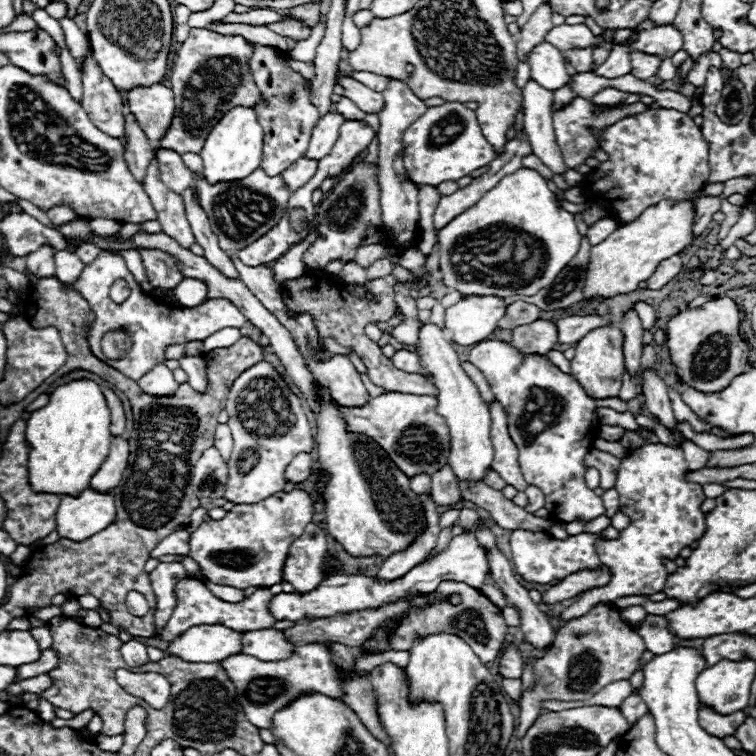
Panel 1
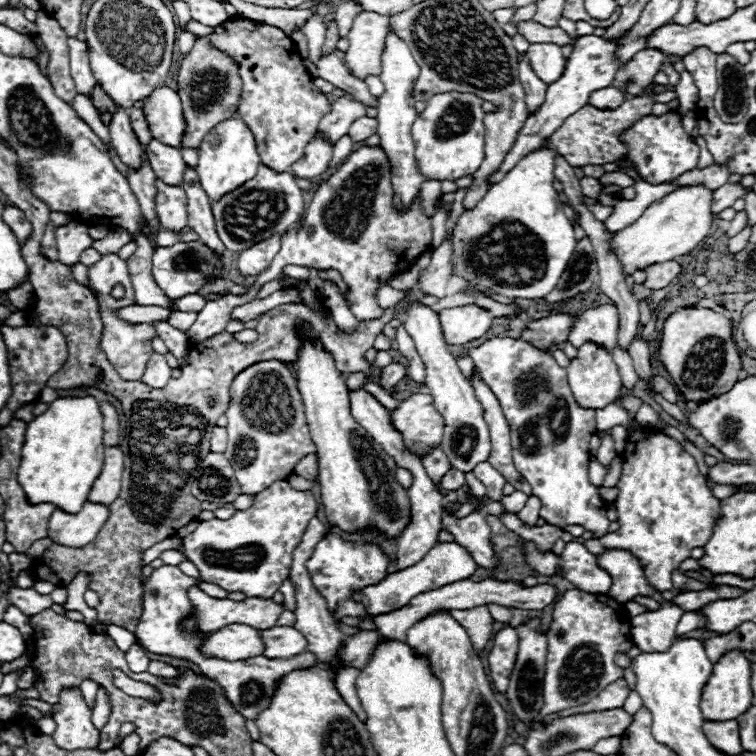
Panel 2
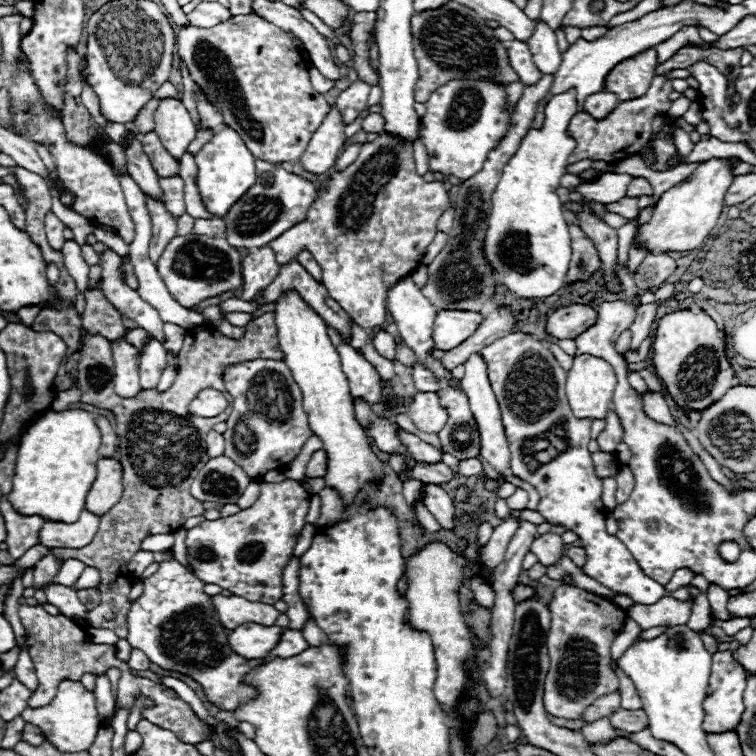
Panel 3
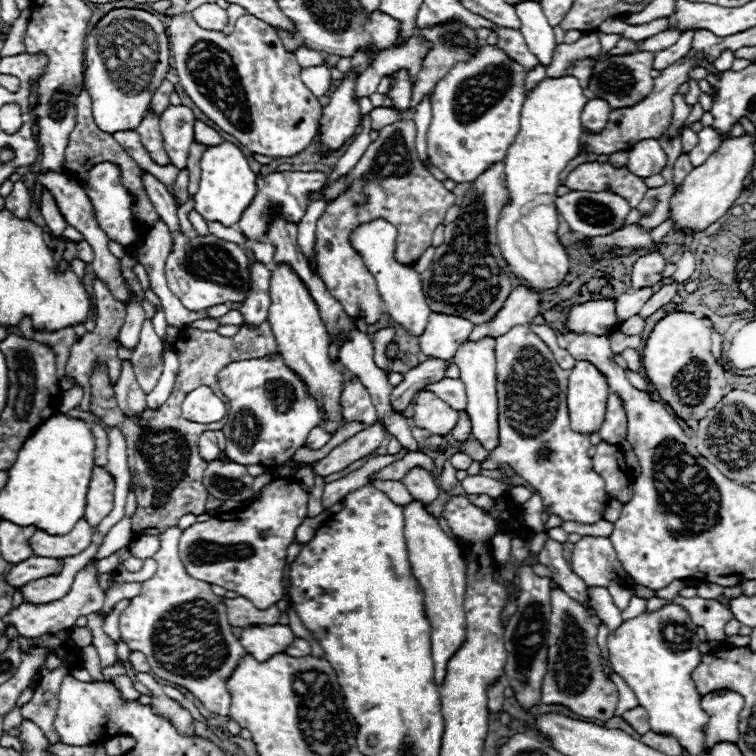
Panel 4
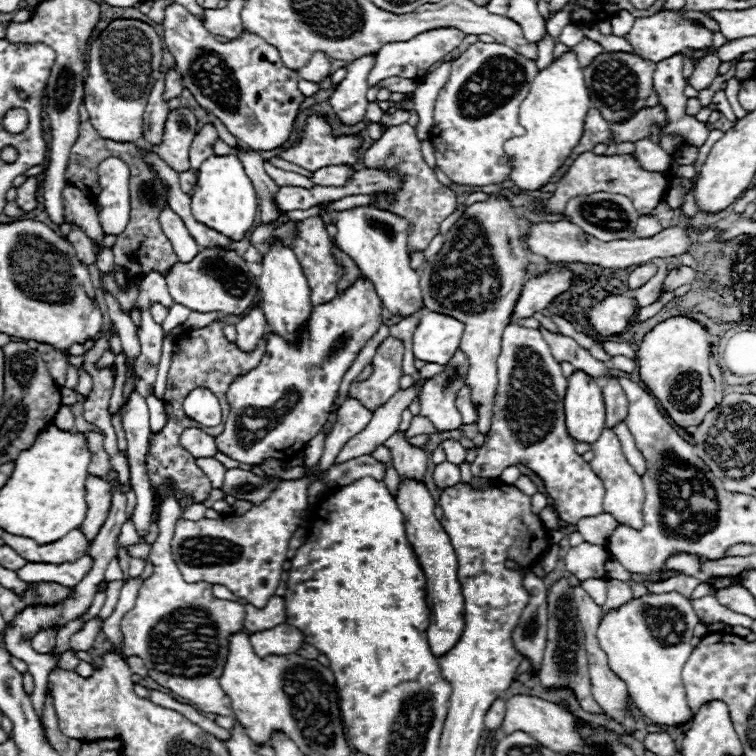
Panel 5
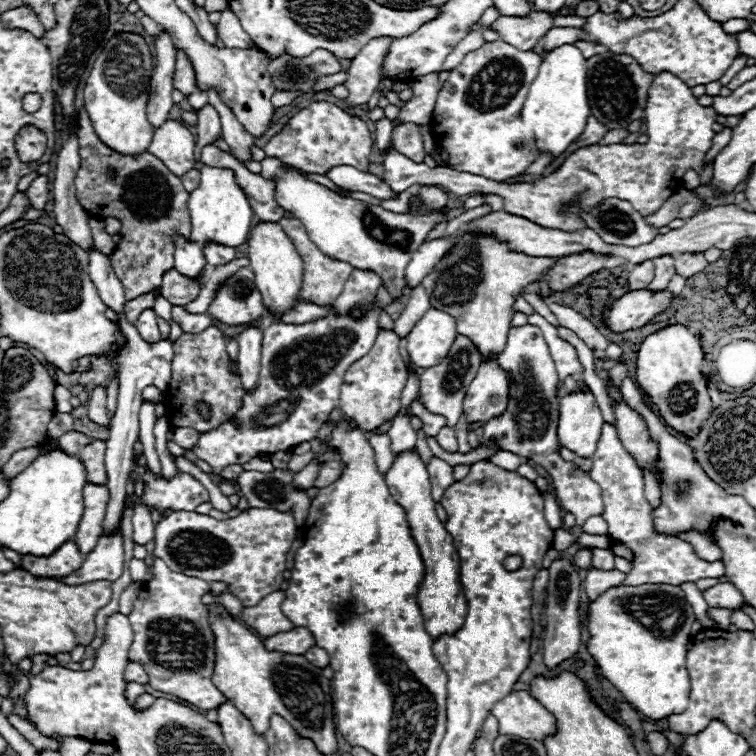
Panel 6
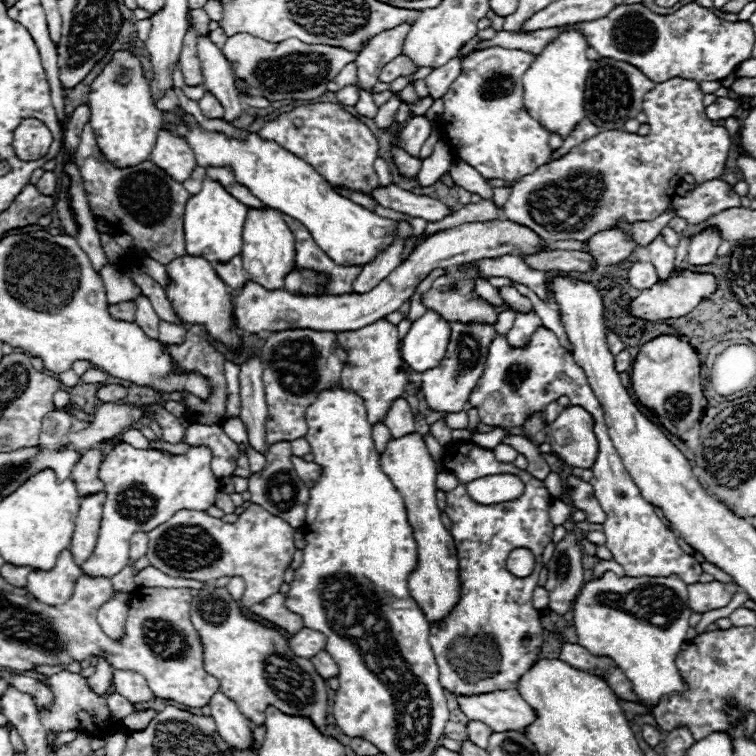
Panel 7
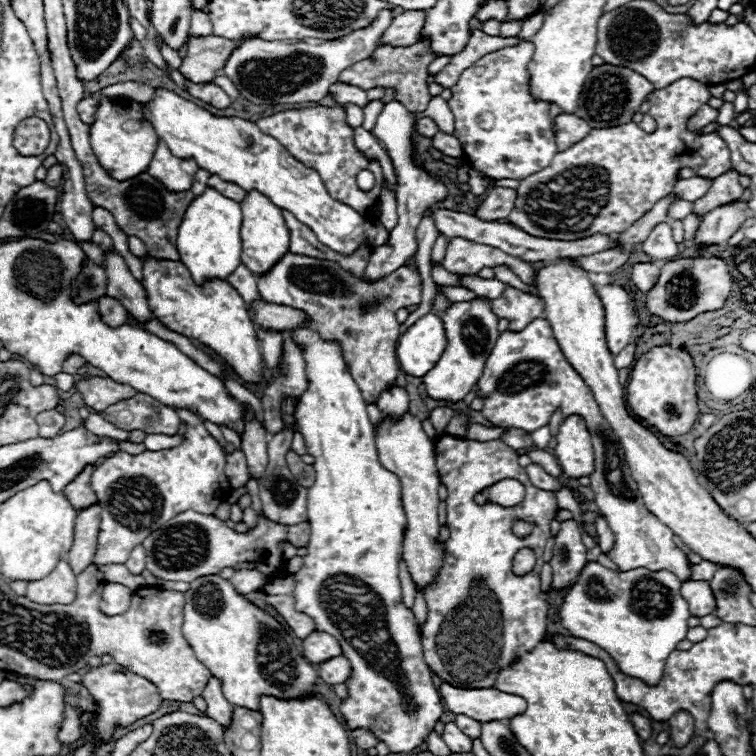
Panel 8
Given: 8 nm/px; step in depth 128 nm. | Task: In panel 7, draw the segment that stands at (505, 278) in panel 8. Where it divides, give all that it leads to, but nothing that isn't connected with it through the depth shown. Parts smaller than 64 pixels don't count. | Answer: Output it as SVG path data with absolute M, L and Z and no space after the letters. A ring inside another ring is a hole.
M514 284L524 296L528 296L530 300L532 300L532 304L534 304L534 308L536 308L536 314L540 316L540 320L542 320L542 324L548 328L548 330L554 330L554 334L560 338L560 344L566 348L566 350L572 350L572 344L570 344L570 340L568 340L568 336L566 336L566 332L564 332L564 326L562 326L562 322L560 322L560 314L558 314L558 310L556 310L556 306L554 306L554 302L550 302L550 304L544 304L532 290L528 290L526 286L522 286L522 284Z

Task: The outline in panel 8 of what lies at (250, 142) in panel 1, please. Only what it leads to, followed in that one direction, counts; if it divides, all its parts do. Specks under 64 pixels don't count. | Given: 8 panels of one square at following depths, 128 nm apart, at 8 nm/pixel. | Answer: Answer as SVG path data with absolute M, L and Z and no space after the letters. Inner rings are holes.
M210 186L204 190L204 194L196 196L190 202L178 230L178 254L198 284L202 284L206 278L224 280L242 262L240 260L240 254L242 254L240 226L242 226L240 204L222 196L218 190Z

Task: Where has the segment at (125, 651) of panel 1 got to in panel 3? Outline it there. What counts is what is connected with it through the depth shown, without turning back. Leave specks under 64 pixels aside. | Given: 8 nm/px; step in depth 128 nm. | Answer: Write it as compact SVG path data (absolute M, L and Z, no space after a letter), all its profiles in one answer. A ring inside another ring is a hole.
M138 648L132 650L132 656L130 656L128 664L130 664L132 670L148 670L148 668L150 668L150 660L148 660L148 658L142 654L142 650L138 650Z

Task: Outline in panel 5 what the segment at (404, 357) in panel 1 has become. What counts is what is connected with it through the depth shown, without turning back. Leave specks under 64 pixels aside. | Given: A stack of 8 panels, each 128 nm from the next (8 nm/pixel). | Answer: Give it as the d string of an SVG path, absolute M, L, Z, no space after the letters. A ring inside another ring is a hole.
M348 396L338 410L336 426L332 428L330 436L324 442L324 454L320 460L320 468L330 468L336 454L340 452L342 444L346 444L360 430L364 430L366 424L370 422L370 418L372 418L372 412L368 408L364 408L362 402Z

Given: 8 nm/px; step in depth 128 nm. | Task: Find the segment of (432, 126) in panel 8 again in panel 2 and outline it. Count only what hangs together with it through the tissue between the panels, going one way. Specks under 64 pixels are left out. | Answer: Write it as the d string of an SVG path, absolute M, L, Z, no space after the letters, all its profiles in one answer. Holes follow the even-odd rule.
M362 146L348 156L348 160L338 166L338 170L324 182L304 212L304 222L292 228L282 238L282 248L272 260L270 270L264 270L256 278L254 284L248 286L248 292L242 296L228 294L220 300L208 302L200 312L192 328L188 330L188 338L192 342L202 342L210 336L216 336L224 330L228 322L228 314L234 306L250 302L258 296L260 288L272 278L282 274L286 264L310 266L316 270L336 268L344 282L350 286L350 294L346 296L348 308L358 320L378 318L382 308L378 306L374 292L386 284L396 272L406 270L422 252L430 248L432 242L432 224L430 218L422 214L420 200L416 198L408 212L396 212L392 208L392 186L390 186L390 162L384 150ZM376 278L384 278L382 284Z

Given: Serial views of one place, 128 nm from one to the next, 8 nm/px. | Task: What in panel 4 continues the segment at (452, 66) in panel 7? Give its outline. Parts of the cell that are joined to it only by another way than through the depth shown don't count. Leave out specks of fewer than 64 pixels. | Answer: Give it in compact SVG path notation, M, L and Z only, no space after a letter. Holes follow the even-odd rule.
M374 108L370 112L370 118L372 118L372 130L382 130L384 126L400 120L400 114L392 112L392 108Z

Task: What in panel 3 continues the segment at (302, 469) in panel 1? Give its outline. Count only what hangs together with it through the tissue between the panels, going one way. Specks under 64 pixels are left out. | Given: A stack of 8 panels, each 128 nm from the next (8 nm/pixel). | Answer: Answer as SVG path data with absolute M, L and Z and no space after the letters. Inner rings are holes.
M318 450L312 454L308 466L306 466L306 476L308 478L322 478L326 474L326 454L324 450Z

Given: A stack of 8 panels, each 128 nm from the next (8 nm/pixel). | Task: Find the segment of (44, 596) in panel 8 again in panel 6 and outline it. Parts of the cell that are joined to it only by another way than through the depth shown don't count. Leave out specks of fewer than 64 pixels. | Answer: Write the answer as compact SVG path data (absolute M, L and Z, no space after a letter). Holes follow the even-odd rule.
M68 540L64 546L60 546L60 550L52 552L52 556L48 558L34 558L32 554L24 554L20 556L20 560L22 560L22 568L34 576L58 578L78 570L80 564L84 562L84 554L72 540Z

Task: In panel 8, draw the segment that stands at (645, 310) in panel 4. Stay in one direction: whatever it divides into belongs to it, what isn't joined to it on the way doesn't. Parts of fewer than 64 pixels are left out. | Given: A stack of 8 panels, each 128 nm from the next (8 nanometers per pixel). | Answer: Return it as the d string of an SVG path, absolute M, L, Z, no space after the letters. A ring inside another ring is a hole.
M734 202L728 206L720 206L716 210L710 210L694 236L694 244L698 248L704 246L724 246L728 242L728 238L738 230L738 226L746 220L746 210L748 204L746 202Z

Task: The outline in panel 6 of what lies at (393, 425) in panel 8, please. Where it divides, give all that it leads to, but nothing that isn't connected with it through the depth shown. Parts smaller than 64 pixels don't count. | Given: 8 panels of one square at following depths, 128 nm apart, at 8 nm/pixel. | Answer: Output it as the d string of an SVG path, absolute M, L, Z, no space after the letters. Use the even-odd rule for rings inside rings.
M404 452L396 456L392 468L386 472L384 478L392 492L392 498L396 498L396 502L400 502L400 506L404 506L406 510L412 538L416 540L424 562L424 580L418 588L418 604L424 616L424 628L434 640L444 634L452 636L462 626L466 616L466 598L460 584L460 558L452 544L452 536L434 512L436 502L430 494L430 478L426 464L420 460L418 452Z

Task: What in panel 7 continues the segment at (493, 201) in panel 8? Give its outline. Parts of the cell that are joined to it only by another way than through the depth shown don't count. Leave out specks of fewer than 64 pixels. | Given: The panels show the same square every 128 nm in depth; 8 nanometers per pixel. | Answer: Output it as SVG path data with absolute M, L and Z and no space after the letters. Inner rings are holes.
M480 200L478 204L468 204L460 210L454 210L448 218L442 218L440 222L428 222L424 232L428 238L440 230L454 228L464 222L484 222L484 220L492 220L492 218L498 218L498 208L492 204L492 200Z

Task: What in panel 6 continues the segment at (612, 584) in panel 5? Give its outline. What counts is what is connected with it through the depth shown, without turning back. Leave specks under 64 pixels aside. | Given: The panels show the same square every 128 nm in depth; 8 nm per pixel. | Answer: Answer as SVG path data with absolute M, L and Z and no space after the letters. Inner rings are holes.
M612 424L602 426L602 434L592 454L592 480L602 490L604 500L604 520L608 522L608 536L612 540L622 540L636 552L636 560L632 562L632 570L628 572L624 586L640 586L640 584L682 584L696 582L700 578L720 578L726 574L722 560L706 562L696 556L694 548L678 540L674 536L662 536L654 532L652 524L652 508L644 496L644 480L642 470L634 462L634 458L624 450L618 432Z

